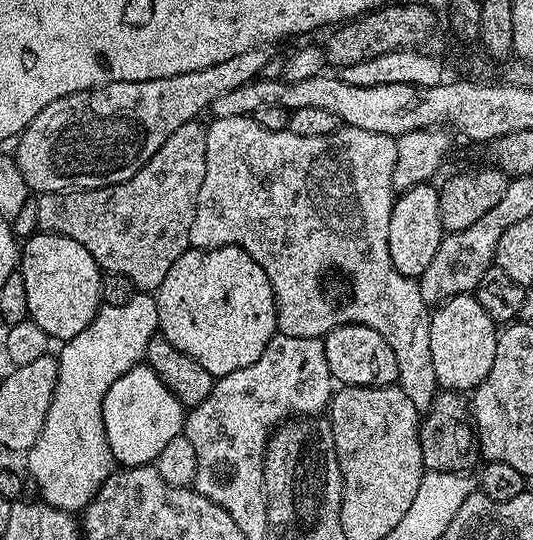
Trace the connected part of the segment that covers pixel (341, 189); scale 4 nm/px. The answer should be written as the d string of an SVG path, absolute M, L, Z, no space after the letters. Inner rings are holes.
M251 115L222 117L221 119L213 118L211 122L207 124L208 132L206 133L206 177L202 177L202 189L198 189L198 205L194 213L194 225L190 225L191 246L201 251L208 251L211 247L240 247L246 253L250 253L250 257L254 257L254 261L258 261L258 265L262 265L263 270L270 269L270 273L274 275L274 271L278 271L278 259L284 259L284 251L280 251L280 249L282 249L282 241L286 239L286 235L298 235L298 231L322 231L322 229L324 231L326 229L334 229L334 231L374 231L374 237L372 237L374 239L374 251L364 251L364 259L372 261L372 299L368 299L368 307L364 309L360 305L360 301L358 303L350 303L352 297L356 297L356 289L354 289L350 273L340 265L334 275L328 275L328 277L318 281L320 293L328 301L336 299L336 303L334 303L336 309L332 309L328 313L328 317L310 317L308 321L306 319L292 321L292 319L284 317L282 313L276 313L277 328L281 335L306 337L307 339L320 339L331 333L333 327L341 327L344 323L356 323L357 321L362 321L362 325L366 325L370 329L378 329L378 333L382 333L382 337L386 337L386 345L390 345L390 349L394 349L394 361L398 361L398 373L400 374L398 386L404 390L406 397L410 397L410 402L414 405L416 411L421 413L429 411L438 394L438 384L434 377L434 360L430 357L430 321L432 320L430 304L422 301L419 282L406 277L402 273L398 273L394 269L394 261L390 261L390 213L394 202L394 190L391 182L398 148L395 138L382 133L366 133L366 129L345 126L341 126L340 130L322 137L298 137L298 133L290 133L288 130L262 129L262 125L258 125L258 121ZM374 287L378 287L378 307L374 305L374 299L376 299L374 297Z

